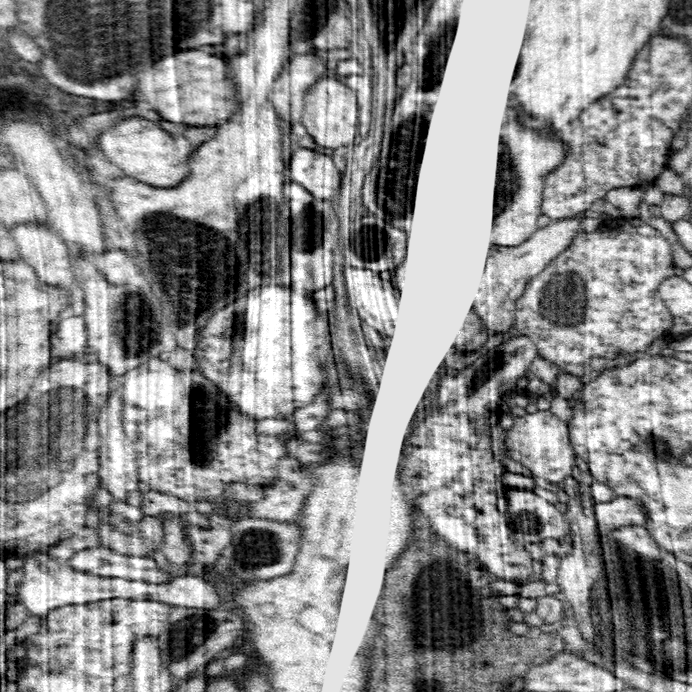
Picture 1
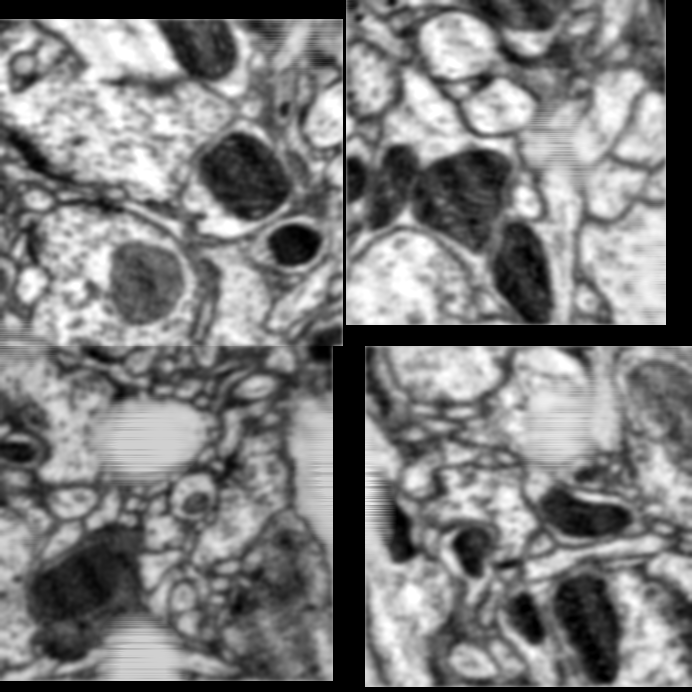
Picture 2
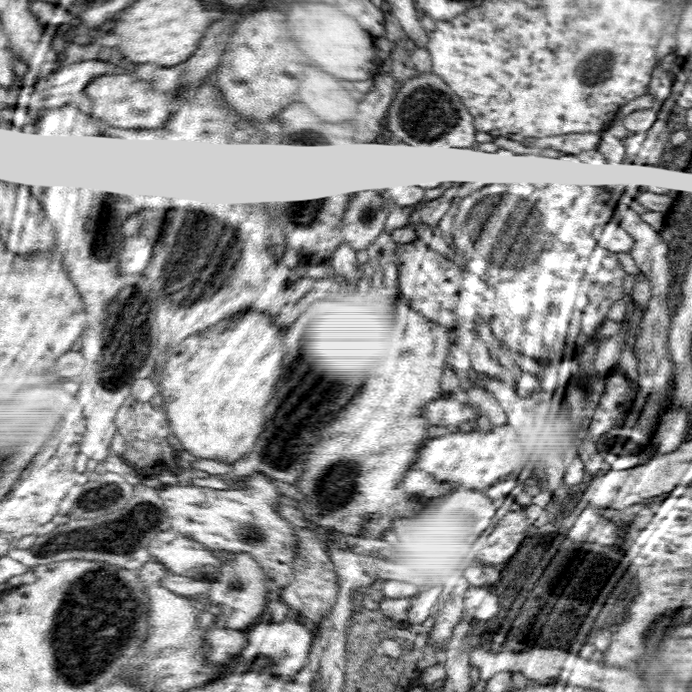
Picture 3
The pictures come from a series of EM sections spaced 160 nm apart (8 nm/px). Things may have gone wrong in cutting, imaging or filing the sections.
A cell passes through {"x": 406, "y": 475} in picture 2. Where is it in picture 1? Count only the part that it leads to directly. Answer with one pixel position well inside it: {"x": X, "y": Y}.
{"x": 284, "y": 500}

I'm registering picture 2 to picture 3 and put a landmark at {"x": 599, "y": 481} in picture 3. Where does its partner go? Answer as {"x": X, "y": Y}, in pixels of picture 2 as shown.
{"x": 60, "y": 486}

